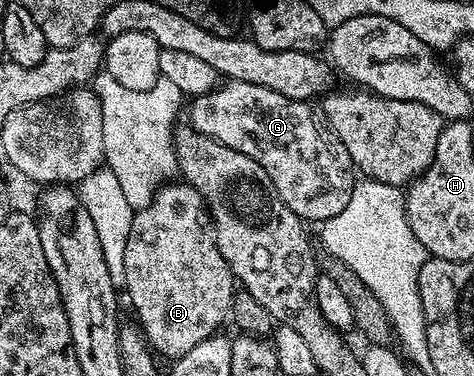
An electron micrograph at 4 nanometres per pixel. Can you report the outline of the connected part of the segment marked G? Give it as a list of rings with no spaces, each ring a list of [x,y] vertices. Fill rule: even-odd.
[[[225,81],[212,91],[192,96],[190,103],[188,126],[251,157],[271,177],[283,205],[301,220],[324,225],[351,201],[355,186],[351,153],[312,102],[283,97],[263,85]]]

